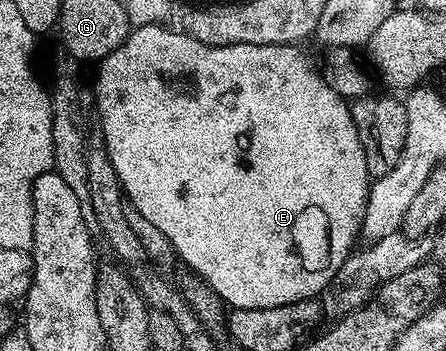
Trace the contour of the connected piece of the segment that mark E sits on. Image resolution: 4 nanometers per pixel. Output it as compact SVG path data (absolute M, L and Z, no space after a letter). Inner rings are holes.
M160 24L131 28L126 42L96 65L98 78L94 81L94 97L102 116L100 126L124 197L148 223L154 223L168 237L180 261L190 268L187 270L211 285L227 306L267 309L302 303L307 300L305 297L314 297L318 292L319 296L350 257L355 248L354 240L359 240L372 184L350 105L328 87L319 74L317 77L310 70L309 63L297 53L294 45L209 45L192 39L184 31L173 33L166 28L170 27Z

